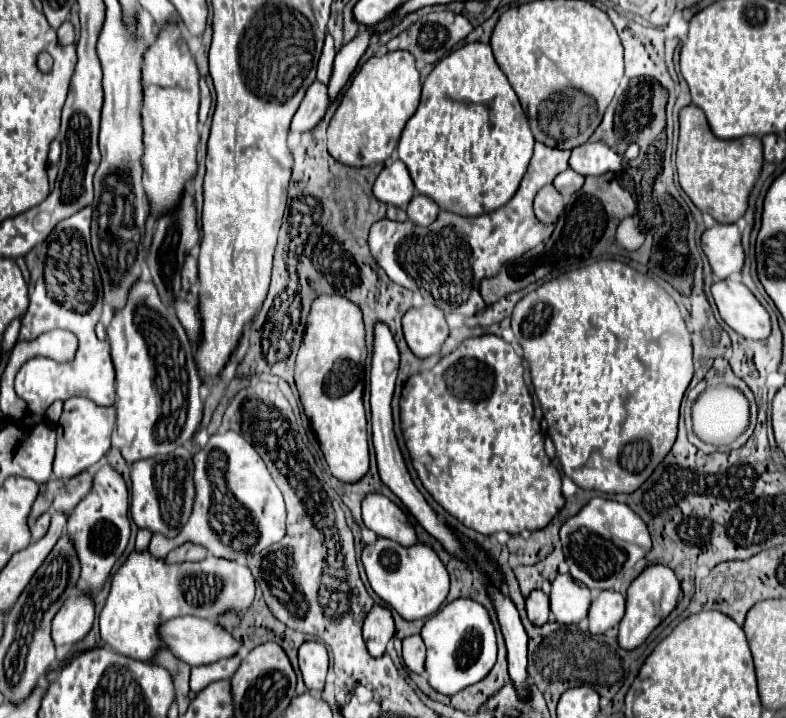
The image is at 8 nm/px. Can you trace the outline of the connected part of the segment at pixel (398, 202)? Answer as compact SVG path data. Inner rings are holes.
M394 161L386 165L376 177L372 193L382 203L388 203L394 207L406 207L414 195L414 183L410 179L406 165L402 161Z

